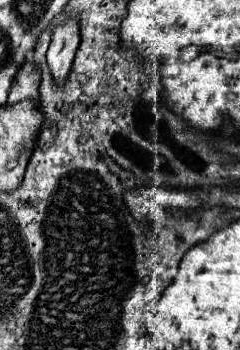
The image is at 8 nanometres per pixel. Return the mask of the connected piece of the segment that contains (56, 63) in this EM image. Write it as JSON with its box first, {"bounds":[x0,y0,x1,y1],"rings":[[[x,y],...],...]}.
{"bounds":[47,20,79,86],"rings":[[[67,20],[59,24],[53,32],[51,46],[47,50],[47,64],[51,70],[51,78],[55,86],[63,86],[69,78],[71,64],[75,58],[75,52],[79,48],[79,28],[75,20]]]}

